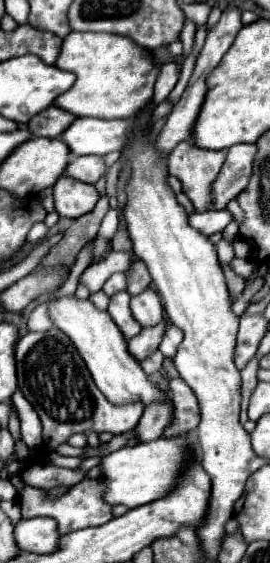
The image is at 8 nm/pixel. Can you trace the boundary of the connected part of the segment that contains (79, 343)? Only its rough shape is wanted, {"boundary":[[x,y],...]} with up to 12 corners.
{"boundary":[[76,295],[50,301],[112,403],[166,401],[126,351],[108,311]]}

